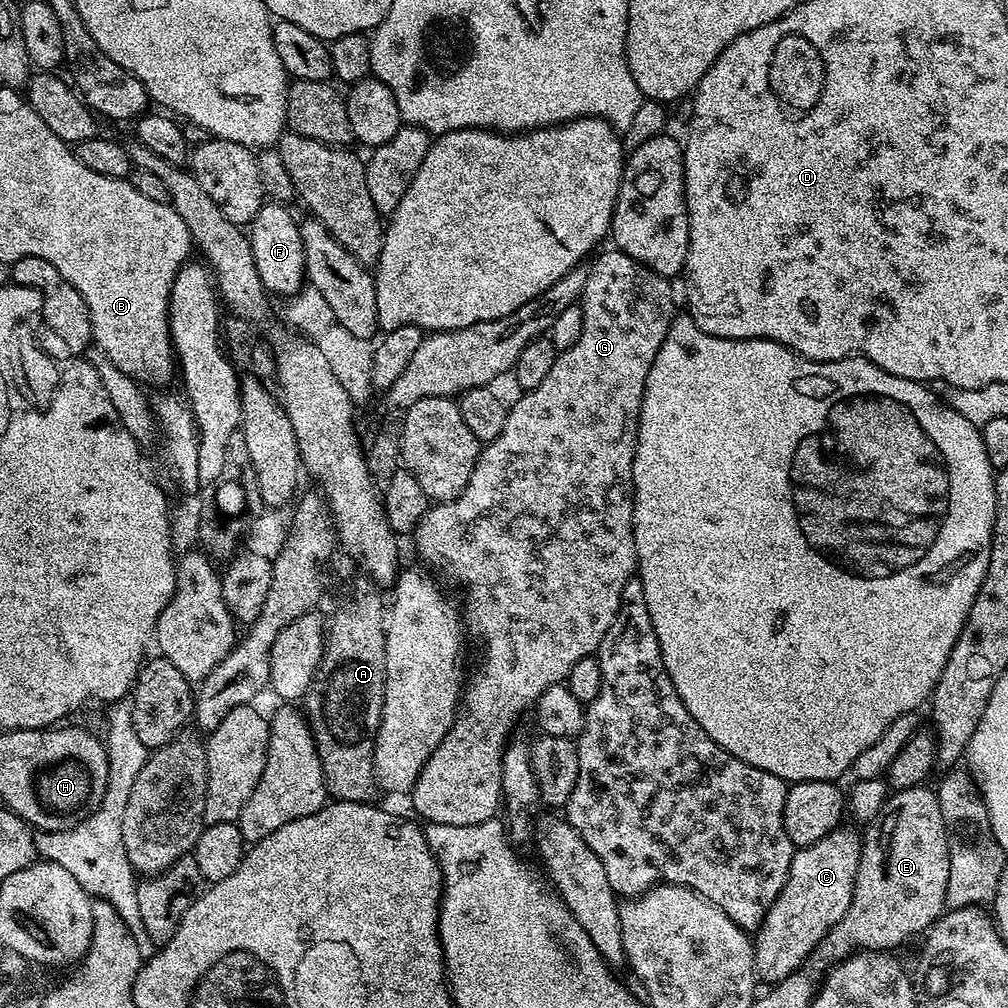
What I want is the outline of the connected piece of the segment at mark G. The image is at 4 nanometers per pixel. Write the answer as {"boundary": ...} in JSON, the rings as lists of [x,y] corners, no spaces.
{"boundary":[[[601,251],[591,261],[588,268],[586,290],[579,302],[584,321],[582,335],[579,336],[578,342],[574,342],[574,346],[563,349],[557,355],[554,367],[546,373],[546,379],[539,386],[527,389],[516,401],[511,401],[506,426],[502,426],[502,434],[498,434],[498,438],[494,438],[489,444],[481,447],[476,469],[474,474],[470,474],[470,482],[466,490],[462,490],[462,494],[458,494],[458,498],[453,500],[433,503],[427,514],[418,522],[414,533],[416,552],[429,564],[427,567],[441,568],[454,583],[464,587],[462,612],[466,617],[467,627],[471,631],[473,628],[484,643],[484,653],[480,656],[480,669],[477,670],[476,676],[469,675],[463,685],[462,703],[459,705],[456,720],[452,723],[452,729],[446,734],[446,738],[442,738],[442,742],[438,742],[434,754],[430,754],[426,766],[418,774],[416,785],[412,787],[410,793],[412,804],[416,807],[417,814],[421,816],[419,819],[430,824],[474,826],[493,819],[499,813],[496,811],[501,811],[504,795],[502,786],[504,750],[513,735],[511,734],[512,727],[519,722],[520,715],[527,708],[529,711],[535,705],[542,690],[546,690],[546,686],[565,683],[570,670],[574,670],[574,662],[578,662],[578,658],[593,655],[599,649],[606,630],[610,630],[610,622],[614,622],[618,614],[622,586],[626,586],[626,582],[633,579],[638,568],[634,546],[634,502],[632,501],[632,463],[638,438],[638,422],[648,371],[650,366],[654,366],[654,358],[666,338],[666,330],[670,330],[672,317],[677,308],[675,302],[672,301],[672,288],[668,285],[671,284],[669,277],[660,276],[624,252],[611,251],[604,253]]]}

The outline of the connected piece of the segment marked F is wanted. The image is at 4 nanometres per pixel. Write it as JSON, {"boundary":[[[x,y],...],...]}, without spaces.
{"boundary":[[[265,202],[246,228],[254,254],[254,266],[258,266],[258,278],[262,278],[264,291],[273,297],[291,298],[306,284],[300,225],[288,207],[284,202]]]}

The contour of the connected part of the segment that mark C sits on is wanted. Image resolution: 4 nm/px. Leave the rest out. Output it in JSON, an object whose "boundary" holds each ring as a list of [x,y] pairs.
{"boundary":[[[837,826],[834,830],[830,830],[830,834],[826,834],[826,838],[818,838],[818,842],[793,851],[786,882],[774,906],[770,908],[766,918],[754,933],[756,970],[759,979],[763,983],[765,980],[765,985],[771,986],[779,980],[785,980],[790,973],[804,967],[808,955],[824,941],[824,935],[838,922],[842,922],[846,910],[850,910],[850,902],[854,898],[854,882],[858,874],[862,836],[855,827],[852,827],[853,829],[844,827]]]}

